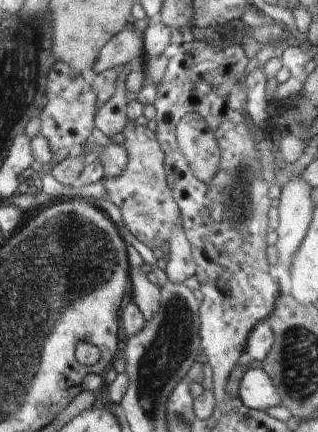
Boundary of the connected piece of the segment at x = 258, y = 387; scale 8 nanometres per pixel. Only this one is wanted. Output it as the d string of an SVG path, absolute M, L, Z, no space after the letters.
M260 368L247 369L239 383L239 398L250 409L263 411L281 405L279 391L274 382Z

